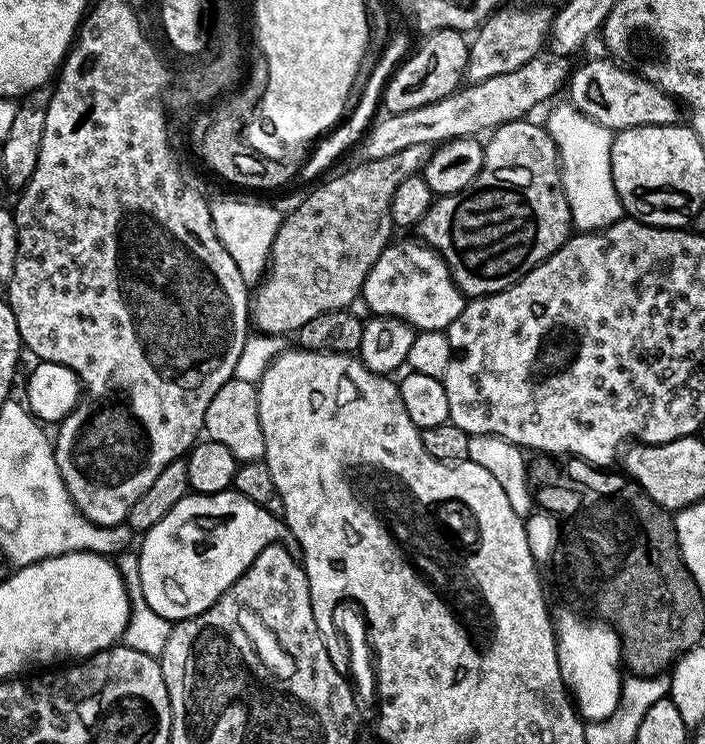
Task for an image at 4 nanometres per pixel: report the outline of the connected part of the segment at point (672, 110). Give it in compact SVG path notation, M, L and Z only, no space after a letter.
M603 59L592 60L571 73L566 84L566 93L572 99L569 100L571 107L586 114L586 118L613 130L637 128L643 124L674 124L681 119L681 109L671 96L615 60Z

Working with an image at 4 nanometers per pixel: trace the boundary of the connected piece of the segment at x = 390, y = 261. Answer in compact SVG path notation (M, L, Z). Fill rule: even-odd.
M419 239L400 240L389 243L383 254L374 262L370 274L364 283L362 304L369 308L372 316L393 316L404 320L416 332L443 332L462 314L466 297L460 287L454 282L454 278L448 269L448 263L427 244Z

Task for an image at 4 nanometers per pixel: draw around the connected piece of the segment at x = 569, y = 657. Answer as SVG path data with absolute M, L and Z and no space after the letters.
M570 606L559 609L564 615L564 664L560 673L581 717L585 721L605 720L614 714L620 701L622 653L620 636L599 618L587 620Z

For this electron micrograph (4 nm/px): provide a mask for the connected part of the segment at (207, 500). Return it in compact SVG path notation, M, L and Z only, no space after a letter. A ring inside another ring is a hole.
M229 490L227 492L215 492L209 496L189 494L158 522L149 532L143 533L144 540L138 547L140 558L140 585L142 594L150 606L162 618L171 620L185 620L191 616L202 614L234 586L234 582L247 568L266 550L266 546L283 541L289 535L288 525L281 517L262 510L250 498L246 498L241 492Z

